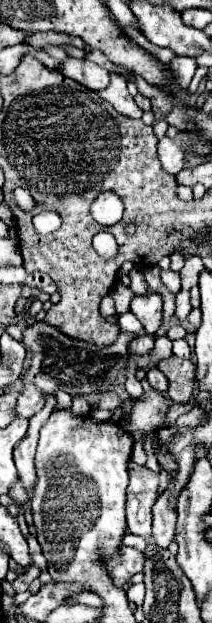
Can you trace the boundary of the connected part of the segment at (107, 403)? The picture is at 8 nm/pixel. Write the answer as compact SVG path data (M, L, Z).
M103 393L103 395L99 397L97 409L109 409L109 411L113 411L113 409L117 409L117 407L123 407L123 401L121 401L119 395L115 395L115 393Z

